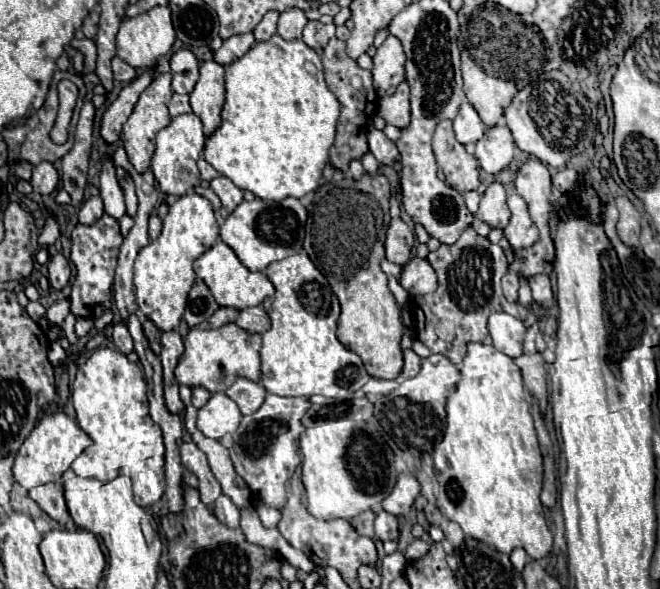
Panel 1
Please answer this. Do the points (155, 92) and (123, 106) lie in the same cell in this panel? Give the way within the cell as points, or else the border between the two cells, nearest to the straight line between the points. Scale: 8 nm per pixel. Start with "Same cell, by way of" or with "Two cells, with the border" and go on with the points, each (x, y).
Two cells, with the border (120, 142), (125, 122), (133, 113), (133, 108), (139, 101), (139, 96), (153, 81), (155, 74)

